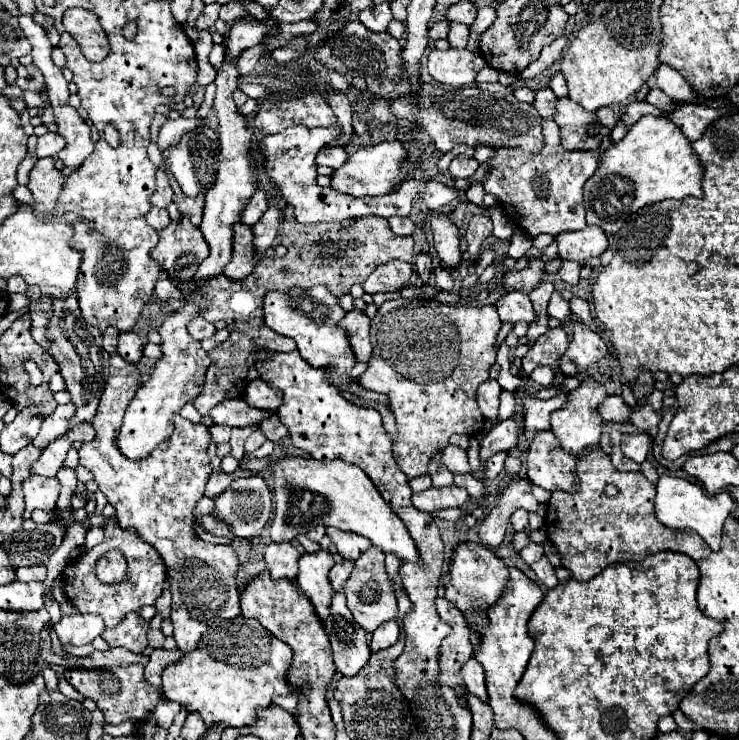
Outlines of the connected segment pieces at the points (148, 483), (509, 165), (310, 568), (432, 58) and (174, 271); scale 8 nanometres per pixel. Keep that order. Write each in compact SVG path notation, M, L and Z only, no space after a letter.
M118 353L110 357L110 377L106 381L106 389L100 399L100 407L96 411L96 417L92 419L92 425L96 429L96 437L90 443L84 443L78 451L80 465L90 469L94 473L94 481L98 483L98 489L106 495L108 503L116 509L116 519L122 529L134 529L146 543L150 543L162 557L166 565L166 575L172 591L172 625L174 625L174 639L178 643L178 649L184 653L190 653L196 649L202 633L218 621L234 619L240 615L240 595L236 585L236 573L240 567L240 559L232 545L212 545L198 537L194 531L194 507L204 497L204 487L208 483L208 477L212 473L210 469L210 457L206 453L210 445L210 431L202 423L192 423L180 415L172 417L174 421L174 433L168 441L160 443L146 459L142 461L128 461L116 449L116 433L120 431L120 421L124 417L126 407L132 401L132 395L136 395L136 389L140 389L142 377L136 365L124 361Z
M542 121L544 133L544 149L540 153L524 153L522 149L498 149L498 153L486 161L484 173L482 165L478 173L470 177L470 183L484 181L486 193L494 193L506 215L522 227L530 237L540 233L560 235L562 231L578 231L586 227L586 213L582 205L584 183L598 169L598 153L596 151L568 151L560 145L560 129L554 121Z
M320 549L316 553L302 553L300 555L300 571L296 577L298 587L310 603L314 605L318 617L326 619L328 617L328 605L332 601L332 587L328 581L328 573L334 565L334 557L330 551Z
M432 49L426 59L426 67L432 79L450 87L472 85L484 65L486 61L468 49Z
M186 217L172 221L168 227L158 231L158 245L150 251L152 259L158 261L162 273L170 279L190 279L198 265L208 257L208 245L198 227Z

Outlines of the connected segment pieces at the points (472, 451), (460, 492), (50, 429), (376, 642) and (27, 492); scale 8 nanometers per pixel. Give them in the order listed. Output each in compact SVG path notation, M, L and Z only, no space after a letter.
M470 437L470 447L468 447L468 463L472 467L470 473L476 473L480 467L480 445L476 441L476 437Z
M456 485L452 487L442 487L442 489L428 489L422 493L416 493L412 497L412 503L416 505L416 509L420 509L422 513L436 513L436 511L444 511L444 509L452 509L452 507L462 507L466 501L470 499L466 489L460 489Z
M66 403L66 405L58 405L54 409L54 413L50 413L40 427L40 433L36 435L36 439L32 441L36 447L46 447L50 441L62 437L68 431L68 421L72 419L72 413L76 413L76 405Z
M386 621L384 625L380 625L374 633L372 633L372 641L370 641L370 649L372 651L380 651L386 649L390 645L394 645L398 641L398 623L396 621Z
M28 477L22 481L22 493L26 499L26 509L22 517L30 517L34 509L52 511L60 495L60 481L56 477Z

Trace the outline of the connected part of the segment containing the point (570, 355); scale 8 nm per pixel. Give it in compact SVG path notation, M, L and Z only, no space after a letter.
M574 325L574 335L568 351L560 357L560 371L564 375L578 375L600 363L608 353L606 343L598 333L592 333L588 327Z

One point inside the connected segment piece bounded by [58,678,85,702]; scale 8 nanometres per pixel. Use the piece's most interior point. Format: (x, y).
(65, 688)

